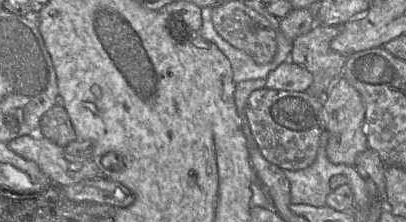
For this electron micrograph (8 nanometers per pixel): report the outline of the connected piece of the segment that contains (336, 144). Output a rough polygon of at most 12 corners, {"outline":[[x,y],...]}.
{"outline":[[340,76],[323,97],[333,164],[369,148],[365,104]]}

